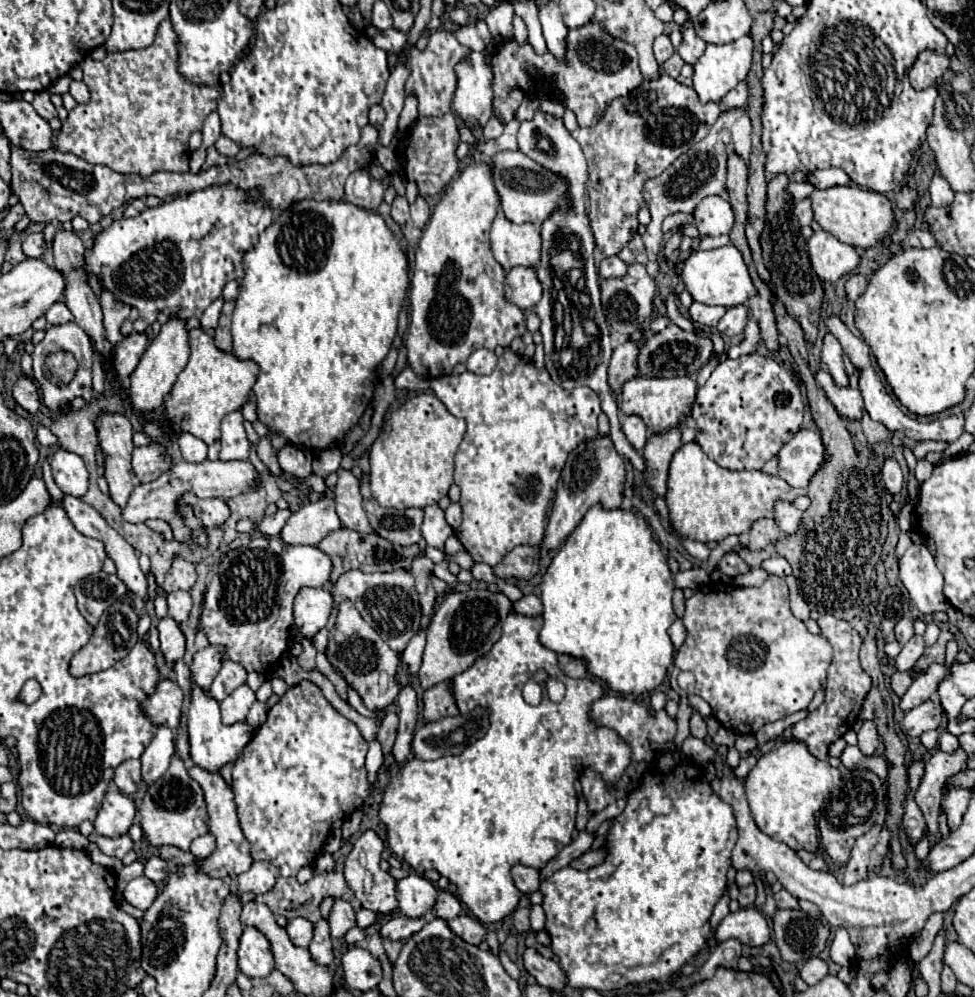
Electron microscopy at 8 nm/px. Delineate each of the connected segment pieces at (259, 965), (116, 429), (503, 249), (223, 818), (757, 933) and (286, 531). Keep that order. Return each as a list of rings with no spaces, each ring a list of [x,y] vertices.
[[[245,928],[239,940],[239,970],[249,976],[249,978],[267,978],[271,970],[275,968],[271,946],[267,938],[255,930],[255,928]]]
[[[101,412],[95,420],[95,428],[97,428],[101,452],[105,456],[105,480],[109,484],[109,496],[119,508],[125,508],[131,492],[135,490],[135,486],[139,486],[139,478],[135,476],[135,472],[131,468],[131,454],[135,450],[131,422],[121,412]]]
[[[499,212],[491,228],[491,252],[495,260],[503,266],[503,270],[511,270],[515,266],[535,268],[535,264],[539,264],[539,254],[541,254],[539,230],[533,224],[513,224],[507,218],[503,218],[503,214]]]
[[[193,766],[189,770],[189,774],[193,780],[197,780],[201,784],[201,788],[205,792],[205,804],[207,804],[207,812],[209,812],[209,834],[215,836],[215,842],[217,842],[215,852],[197,862],[199,872],[203,872],[211,878],[225,878],[225,876],[237,876],[239,872],[249,870],[253,858],[249,854],[249,844],[239,826],[237,808],[233,802],[233,790],[225,784],[221,774],[207,774],[205,770],[199,770],[199,766]]]
[[[741,908],[735,914],[727,914],[713,934],[711,944],[727,938],[737,938],[747,946],[765,946],[771,940],[767,918],[755,908]]]
[[[325,496],[293,512],[281,530],[281,540],[291,546],[297,546],[297,544],[315,546],[331,530],[337,530],[337,528],[341,528],[341,522],[339,522],[339,516],[335,514],[335,502],[331,496]]]

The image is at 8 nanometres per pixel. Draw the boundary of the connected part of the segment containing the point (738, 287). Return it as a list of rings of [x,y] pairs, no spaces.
[[[733,244],[715,248],[715,250],[707,250],[707,252],[703,252],[703,250],[691,252],[689,258],[683,262],[681,278],[685,282],[685,288],[693,296],[693,300],[703,302],[703,304],[719,304],[719,306],[731,308],[731,306],[745,304],[747,298],[755,294],[755,288],[751,284],[743,256],[739,254],[739,250]]]

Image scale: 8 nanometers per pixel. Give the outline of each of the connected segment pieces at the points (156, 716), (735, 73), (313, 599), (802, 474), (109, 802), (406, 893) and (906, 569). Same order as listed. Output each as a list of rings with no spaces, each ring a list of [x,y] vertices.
[[[159,680],[155,690],[143,698],[141,708],[155,726],[167,726],[175,730],[181,716],[181,702],[183,694],[179,686],[171,680]]]
[[[743,36],[735,42],[715,46],[707,44],[703,56],[695,62],[695,72],[693,72],[693,90],[697,92],[699,100],[703,104],[707,102],[719,102],[729,90],[733,90],[739,82],[747,78],[747,72],[751,68],[751,52],[753,52],[753,42],[749,36]]]
[[[303,588],[293,606],[295,626],[299,630],[299,638],[311,640],[321,628],[327,626],[327,618],[333,606],[333,596],[325,588]]]
[[[799,430],[779,450],[779,478],[793,488],[807,488],[823,462],[823,444],[817,432]]]
[[[117,788],[107,790],[101,810],[95,818],[95,832],[101,836],[121,836],[127,834],[127,830],[131,828],[135,818],[135,804],[129,796],[125,796],[123,792],[119,792]]]
[[[409,872],[409,876],[397,882],[399,910],[409,918],[425,916],[433,908],[435,898],[437,898],[437,888],[415,872]]]
[[[919,546],[915,552],[905,552],[899,558],[899,578],[923,614],[933,614],[951,606],[941,590],[943,576],[927,548]]]

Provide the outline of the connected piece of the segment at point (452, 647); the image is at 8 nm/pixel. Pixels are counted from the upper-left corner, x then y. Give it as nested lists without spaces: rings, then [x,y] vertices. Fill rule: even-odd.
[[[467,590],[447,594],[427,628],[427,646],[419,670],[421,688],[427,690],[443,680],[451,680],[453,676],[473,666],[479,658],[483,658],[499,640],[503,618],[509,616],[511,608],[513,604],[505,594],[491,594],[489,590]]]

